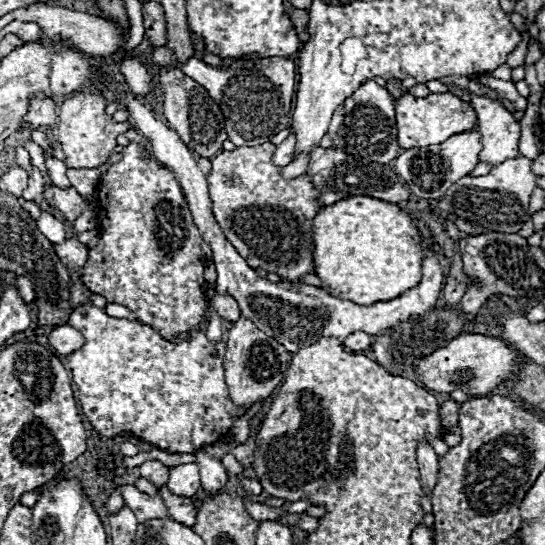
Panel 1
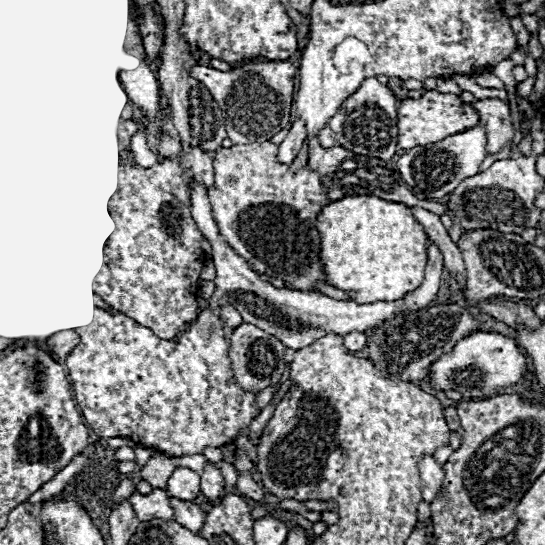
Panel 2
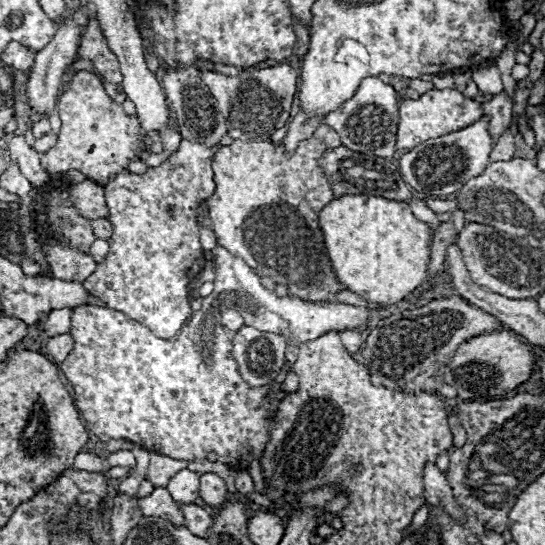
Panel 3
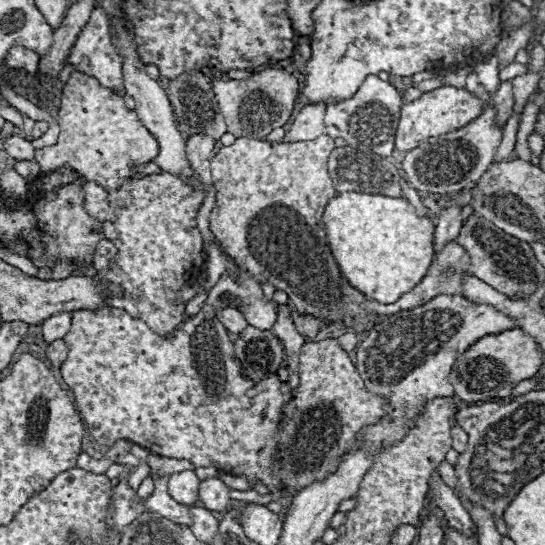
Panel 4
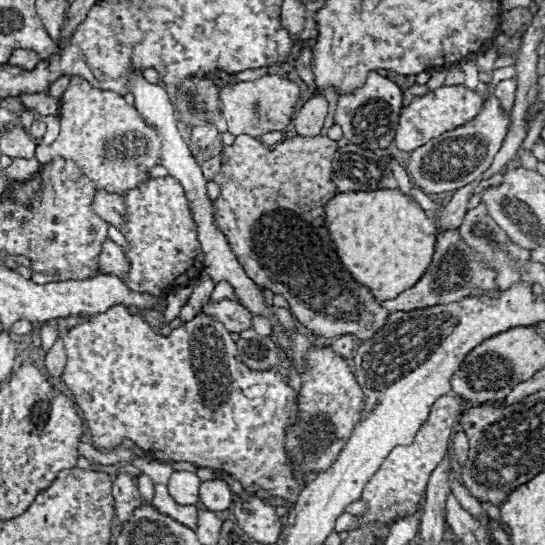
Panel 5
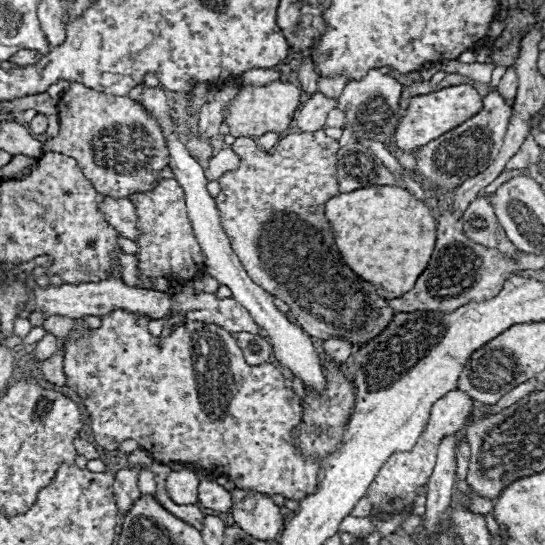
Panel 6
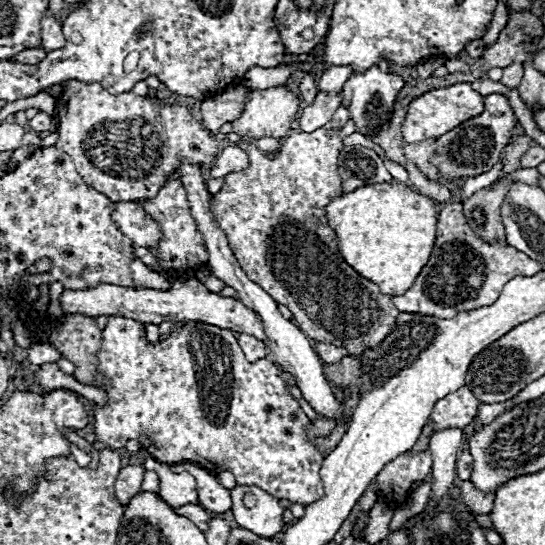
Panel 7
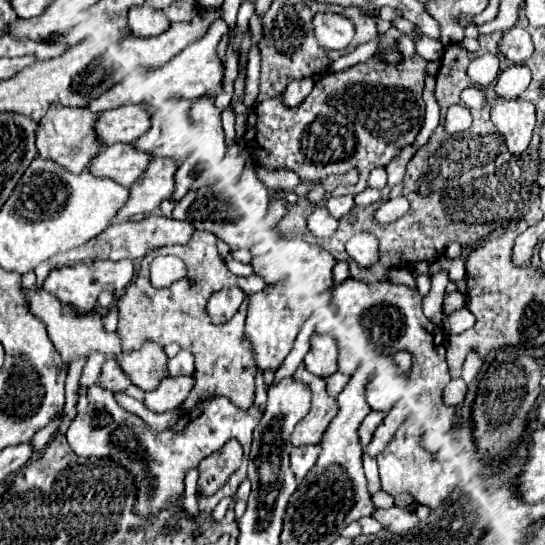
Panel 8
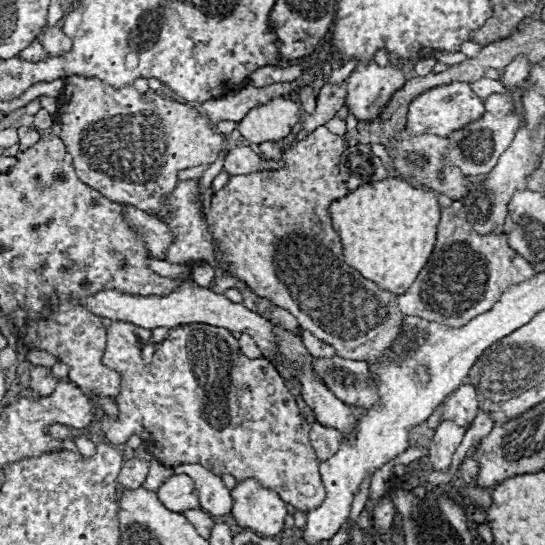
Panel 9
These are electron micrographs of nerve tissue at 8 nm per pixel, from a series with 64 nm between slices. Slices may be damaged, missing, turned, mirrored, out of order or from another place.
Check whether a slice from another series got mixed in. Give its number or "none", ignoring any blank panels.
8

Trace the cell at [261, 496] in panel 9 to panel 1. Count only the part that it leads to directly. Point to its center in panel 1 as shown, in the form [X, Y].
[274, 541]

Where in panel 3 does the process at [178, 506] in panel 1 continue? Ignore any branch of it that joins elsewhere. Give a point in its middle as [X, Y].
[197, 519]

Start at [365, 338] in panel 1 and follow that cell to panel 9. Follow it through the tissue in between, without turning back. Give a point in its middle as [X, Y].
[318, 349]

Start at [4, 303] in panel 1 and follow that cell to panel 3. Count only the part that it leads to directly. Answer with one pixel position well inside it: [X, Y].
[8, 332]

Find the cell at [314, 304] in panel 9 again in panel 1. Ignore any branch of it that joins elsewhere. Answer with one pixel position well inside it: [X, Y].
[269, 219]

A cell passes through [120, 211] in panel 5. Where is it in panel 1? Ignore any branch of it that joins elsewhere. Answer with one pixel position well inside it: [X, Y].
[69, 201]

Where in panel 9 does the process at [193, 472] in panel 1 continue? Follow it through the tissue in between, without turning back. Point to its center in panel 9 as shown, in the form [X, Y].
[178, 493]

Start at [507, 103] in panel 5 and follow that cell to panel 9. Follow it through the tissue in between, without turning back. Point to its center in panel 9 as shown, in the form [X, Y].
[517, 72]

